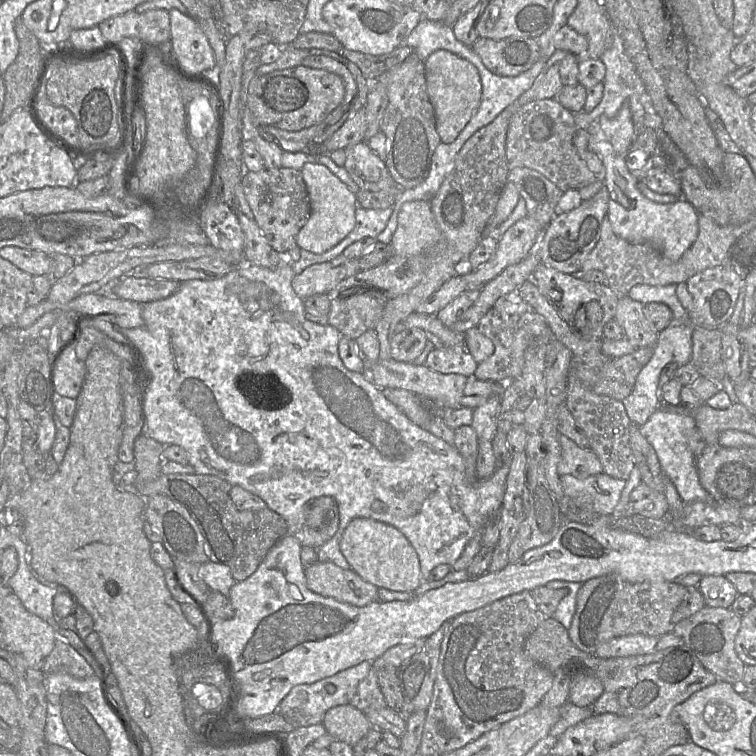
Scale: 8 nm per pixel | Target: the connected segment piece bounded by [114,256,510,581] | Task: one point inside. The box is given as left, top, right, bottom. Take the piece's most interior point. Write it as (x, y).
(257, 395)

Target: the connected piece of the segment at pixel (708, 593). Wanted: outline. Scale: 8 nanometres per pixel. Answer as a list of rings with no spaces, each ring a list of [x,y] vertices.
[[[703,576],[698,584],[706,606],[730,609],[738,592],[734,585],[725,576]]]

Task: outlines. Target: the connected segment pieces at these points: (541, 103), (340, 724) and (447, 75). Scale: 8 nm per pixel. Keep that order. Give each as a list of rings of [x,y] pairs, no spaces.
[[[541,99],[529,102],[519,108],[511,117],[506,134],[506,159],[509,170],[526,167],[536,170],[554,183],[563,193],[579,190],[598,180],[577,154],[573,145],[576,132],[574,113],[565,109],[556,99]]]
[[[350,704],[329,709],[324,715],[322,724],[335,741],[341,741],[351,746],[372,728],[366,715]]]
[[[437,50],[425,61],[427,92],[436,117],[436,131],[444,144],[452,143],[478,109],[482,84],[476,67],[458,55]]]

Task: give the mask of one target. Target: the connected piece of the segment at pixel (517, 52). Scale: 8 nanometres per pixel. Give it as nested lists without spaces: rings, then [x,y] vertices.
[[[508,37],[501,40],[478,38],[471,46],[483,65],[499,76],[517,76],[541,59],[536,38]]]

